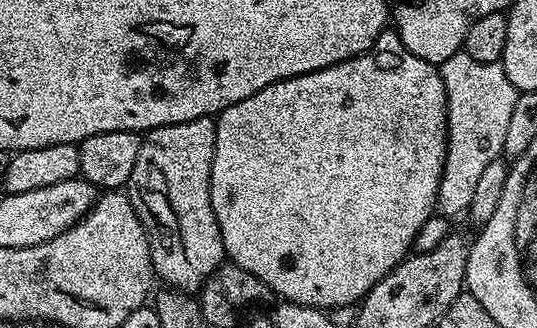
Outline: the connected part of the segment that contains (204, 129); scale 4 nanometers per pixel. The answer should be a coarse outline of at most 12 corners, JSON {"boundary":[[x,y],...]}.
{"boundary":[[215,118],[142,135],[125,187],[164,287],[225,260]]}

